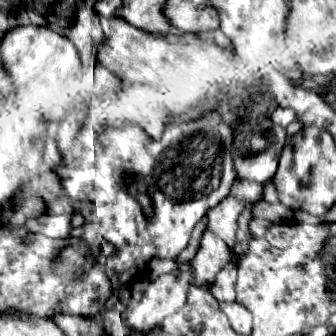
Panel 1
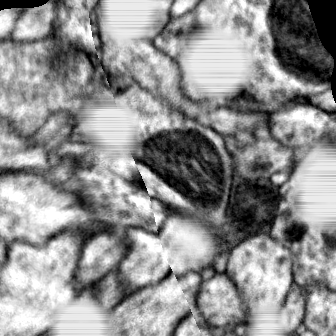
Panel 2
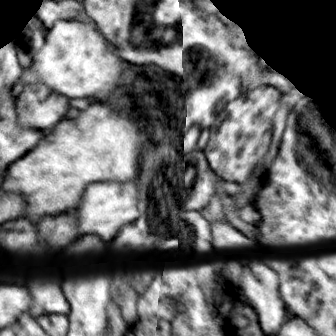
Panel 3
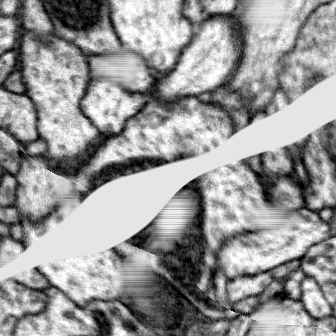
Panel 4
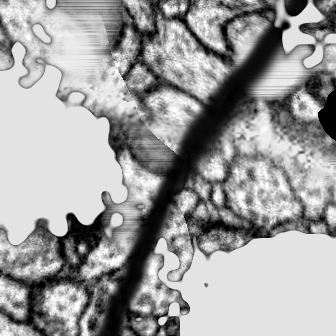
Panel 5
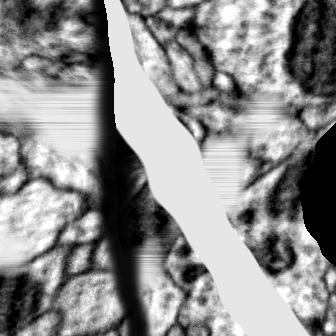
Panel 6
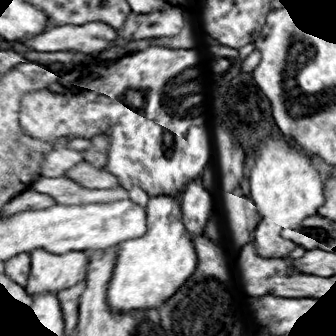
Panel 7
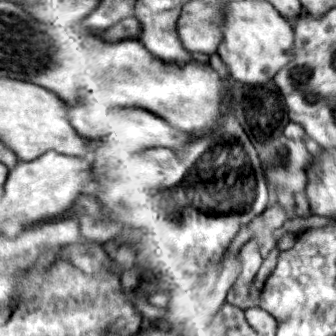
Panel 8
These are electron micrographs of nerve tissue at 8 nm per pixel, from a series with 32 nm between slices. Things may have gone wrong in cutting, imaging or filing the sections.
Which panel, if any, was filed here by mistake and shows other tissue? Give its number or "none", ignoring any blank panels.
none

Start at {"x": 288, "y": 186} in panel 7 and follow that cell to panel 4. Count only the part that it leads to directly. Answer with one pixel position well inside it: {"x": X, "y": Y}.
{"x": 93, "y": 270}

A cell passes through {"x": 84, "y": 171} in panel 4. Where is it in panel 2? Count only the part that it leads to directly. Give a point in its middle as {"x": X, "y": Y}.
{"x": 141, "y": 149}

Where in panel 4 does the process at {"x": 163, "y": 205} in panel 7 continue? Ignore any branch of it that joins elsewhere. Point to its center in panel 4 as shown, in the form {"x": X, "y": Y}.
{"x": 148, "y": 9}

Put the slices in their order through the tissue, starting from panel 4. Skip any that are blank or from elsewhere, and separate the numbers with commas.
4, 6, 2, 8, 5, 1, 3, 7

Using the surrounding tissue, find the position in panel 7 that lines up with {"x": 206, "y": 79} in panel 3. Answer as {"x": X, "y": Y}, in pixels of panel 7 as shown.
{"x": 288, "y": 43}

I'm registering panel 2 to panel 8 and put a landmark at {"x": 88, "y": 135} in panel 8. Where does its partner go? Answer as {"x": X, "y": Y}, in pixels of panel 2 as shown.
{"x": 93, "y": 240}

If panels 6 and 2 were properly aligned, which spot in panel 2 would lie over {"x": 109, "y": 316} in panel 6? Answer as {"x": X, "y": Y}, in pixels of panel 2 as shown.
{"x": 161, "y": 331}

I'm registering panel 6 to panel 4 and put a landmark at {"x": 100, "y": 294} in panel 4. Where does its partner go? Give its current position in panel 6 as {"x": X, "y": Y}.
{"x": 166, "y": 280}

